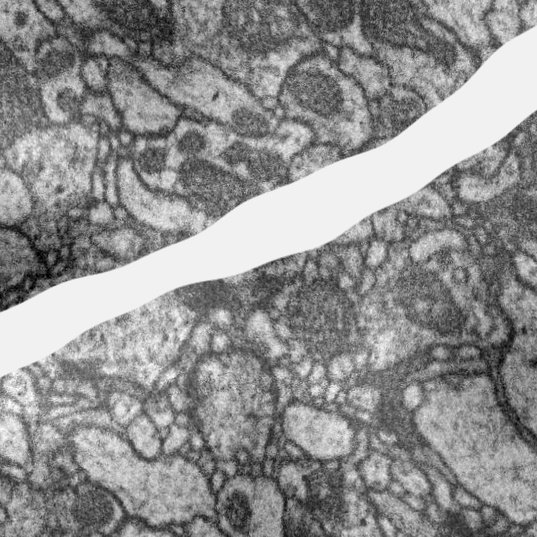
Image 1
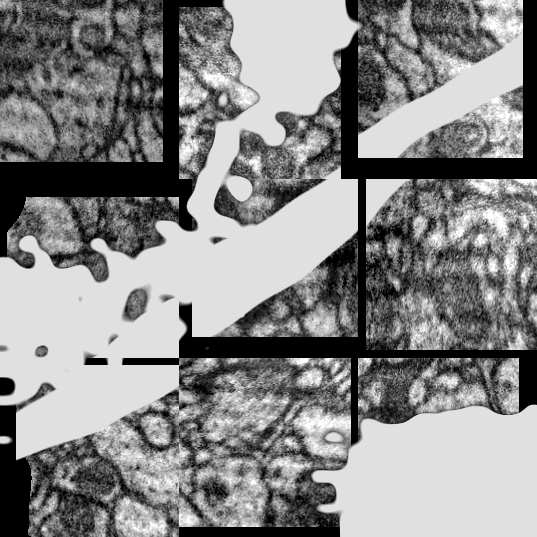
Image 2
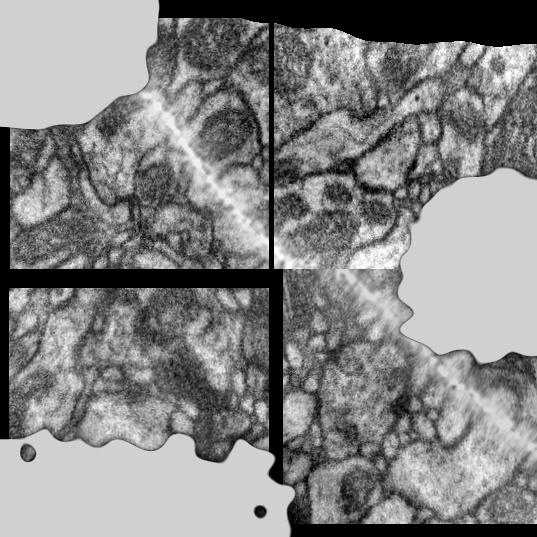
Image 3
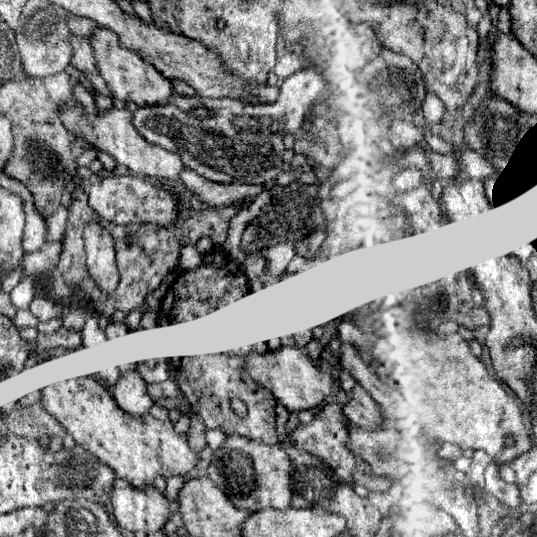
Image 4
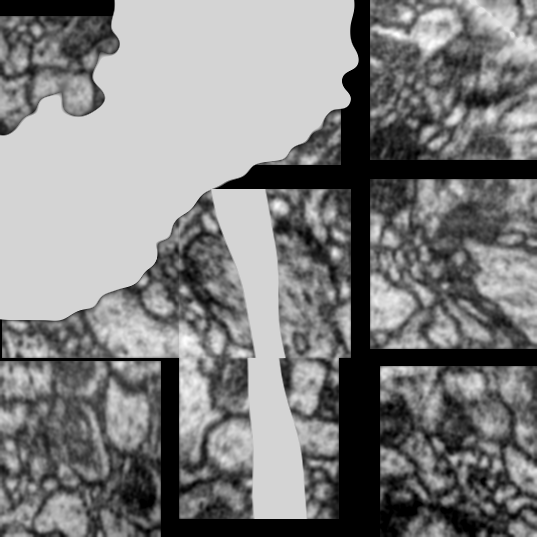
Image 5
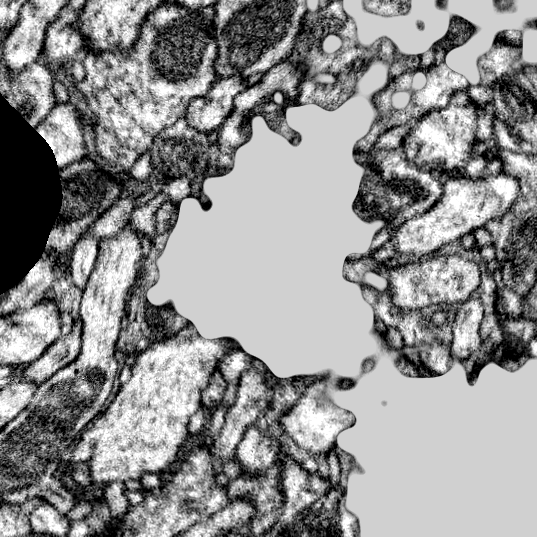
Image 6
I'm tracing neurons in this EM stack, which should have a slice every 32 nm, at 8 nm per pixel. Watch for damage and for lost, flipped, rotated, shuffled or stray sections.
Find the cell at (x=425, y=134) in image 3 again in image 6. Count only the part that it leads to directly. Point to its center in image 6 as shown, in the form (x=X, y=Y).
(x=480, y=94)

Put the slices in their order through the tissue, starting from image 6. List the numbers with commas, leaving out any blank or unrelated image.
6, 4, 5, 3, 1, 2

